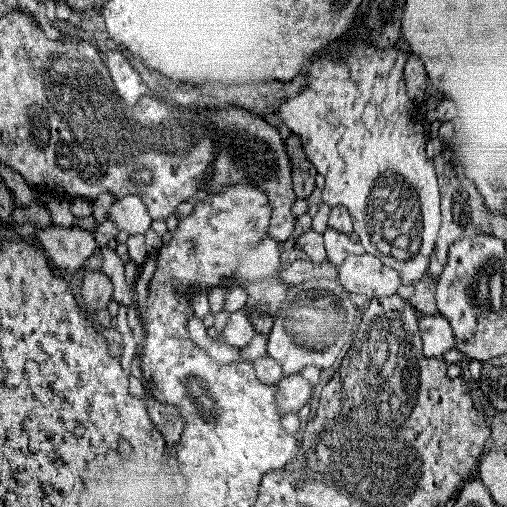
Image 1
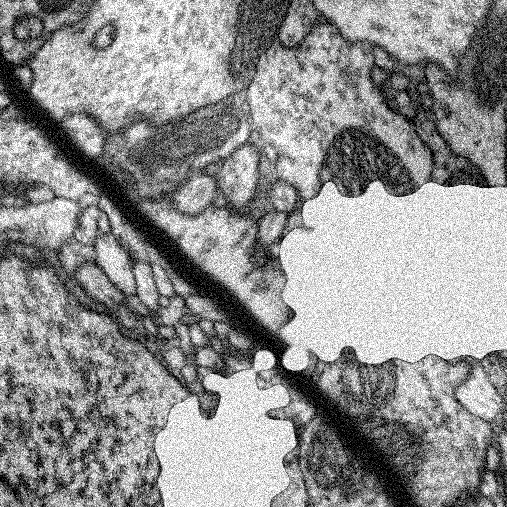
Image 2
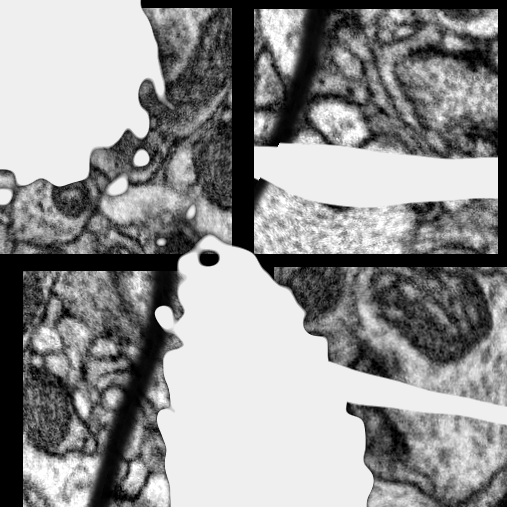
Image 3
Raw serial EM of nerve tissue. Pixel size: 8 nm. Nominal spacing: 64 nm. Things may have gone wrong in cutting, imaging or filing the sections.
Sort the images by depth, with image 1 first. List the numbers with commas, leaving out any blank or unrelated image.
1, 2, 3

